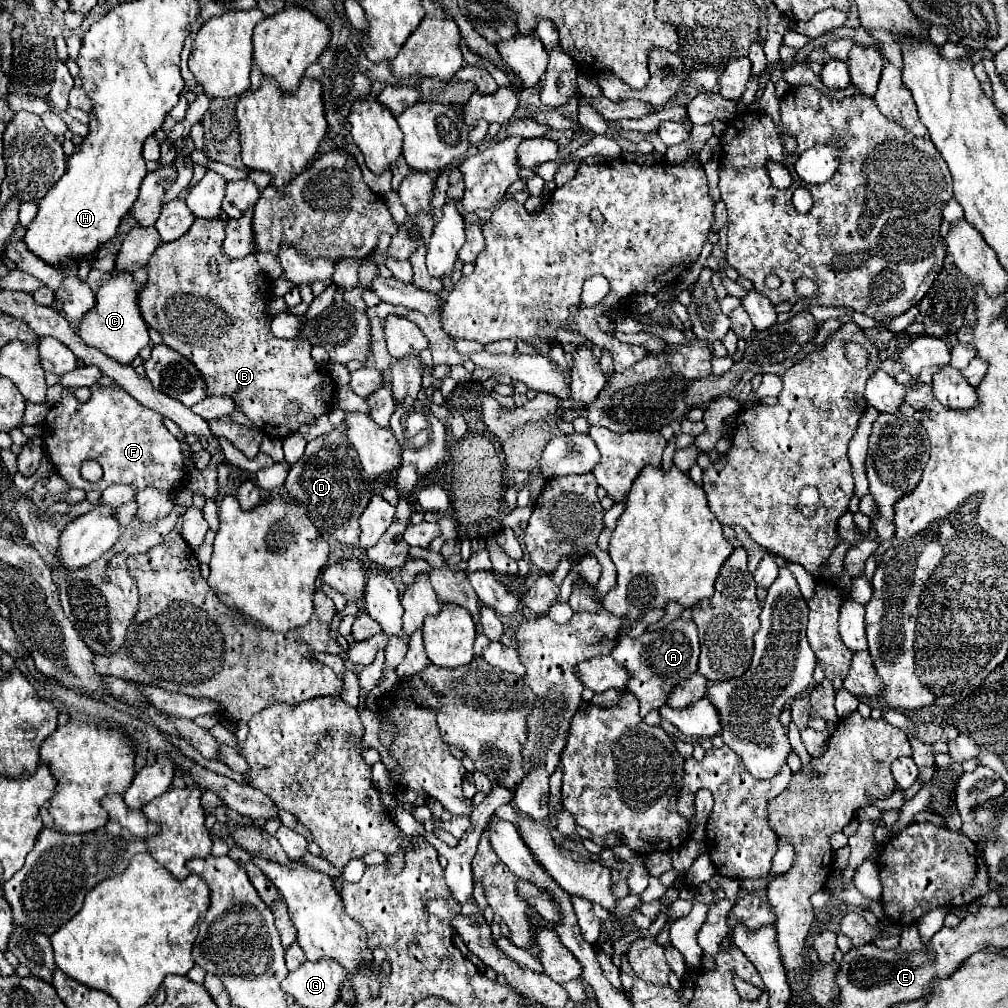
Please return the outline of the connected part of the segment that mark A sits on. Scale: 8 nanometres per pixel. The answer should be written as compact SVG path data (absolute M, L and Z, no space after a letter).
M675 619L667 627L657 631L645 631L637 639L621 635L611 651L611 657L629 671L631 679L627 681L625 691L637 697L641 705L641 717L645 717L649 711L665 705L665 701L669 699L671 691L677 687L679 681L689 679L691 673L697 673L697 661L699 661L697 627L695 623Z

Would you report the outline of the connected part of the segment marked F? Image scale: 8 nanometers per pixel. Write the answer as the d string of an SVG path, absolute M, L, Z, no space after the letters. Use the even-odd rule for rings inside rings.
M115 385L93 389L91 399L85 403L77 401L71 389L65 389L61 401L47 413L43 441L47 455L57 473L65 479L67 489L101 493L109 485L121 483L133 485L137 491L155 487L161 493L171 493L187 477L183 443L167 431L163 415L137 403L127 391ZM87 459L95 459L103 467L103 479L99 483L81 479L79 467Z

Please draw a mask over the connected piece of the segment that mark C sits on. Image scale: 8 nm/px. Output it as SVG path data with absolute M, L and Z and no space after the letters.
M117 273L103 281L97 293L97 305L81 319L79 337L89 345L99 349L101 353L109 355L111 359L119 361L121 365L129 365L143 347L149 345L147 323L143 321L137 305L139 289L133 287L131 273Z

